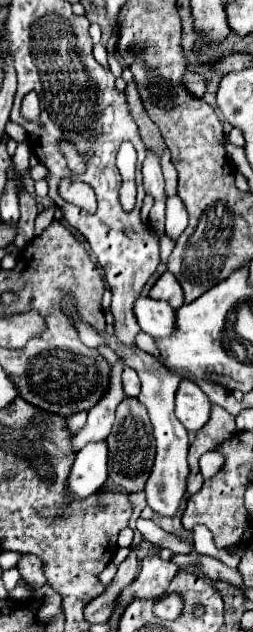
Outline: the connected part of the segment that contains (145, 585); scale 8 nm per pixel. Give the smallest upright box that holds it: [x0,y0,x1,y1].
[115,549,179,615]

